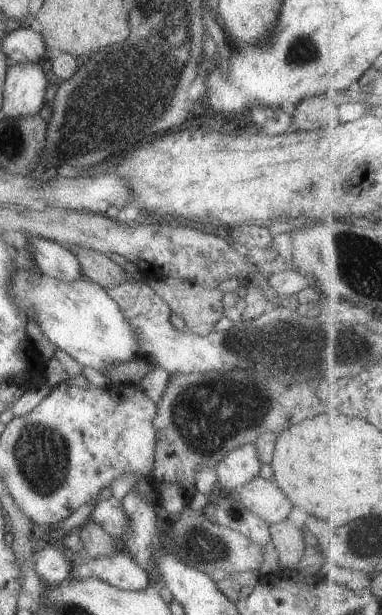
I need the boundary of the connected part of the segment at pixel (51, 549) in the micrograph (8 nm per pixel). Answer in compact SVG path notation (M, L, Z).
M46 542L46 547L34 552L33 559L36 575L45 586L70 579L70 557L64 549L60 549L60 546L57 547L53 542Z

